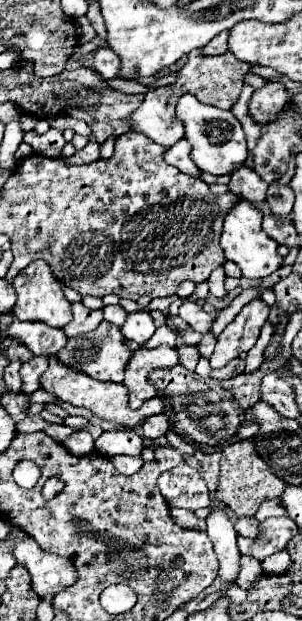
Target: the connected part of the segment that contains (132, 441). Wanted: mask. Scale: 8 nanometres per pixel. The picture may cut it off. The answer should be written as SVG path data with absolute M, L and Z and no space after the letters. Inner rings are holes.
M111 430L111 432L103 432L95 440L95 450L101 452L101 454L105 454L105 456L115 456L115 454L139 456L143 448L145 448L143 440L133 430Z

